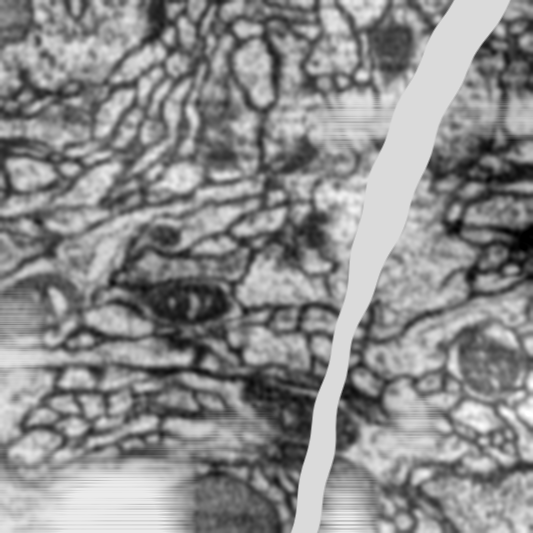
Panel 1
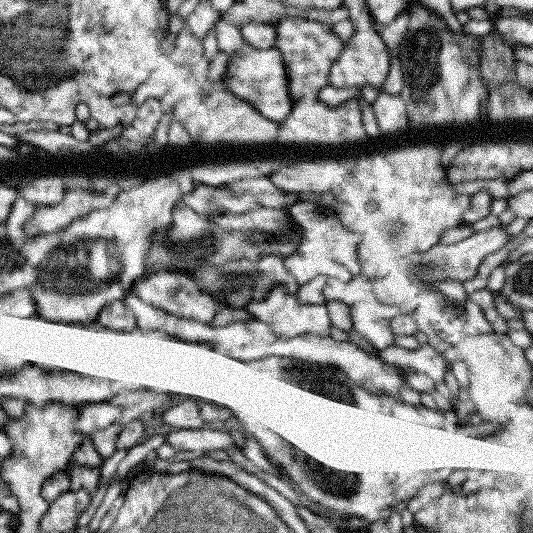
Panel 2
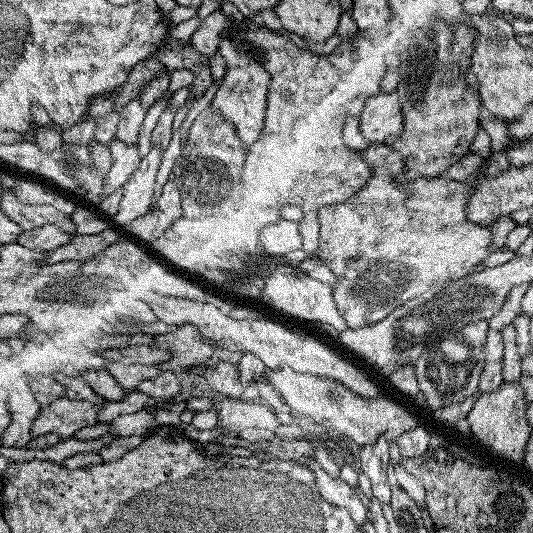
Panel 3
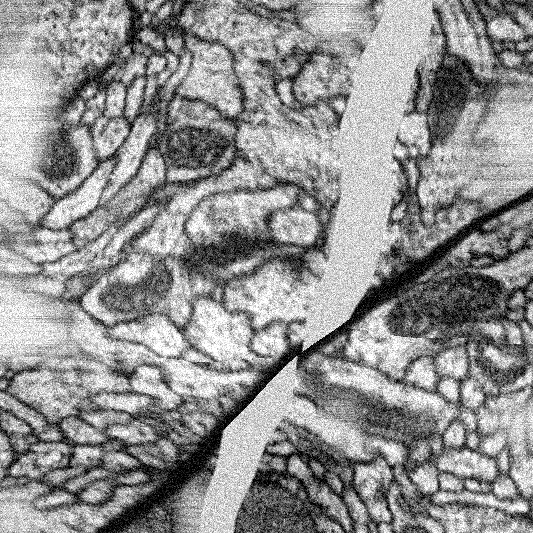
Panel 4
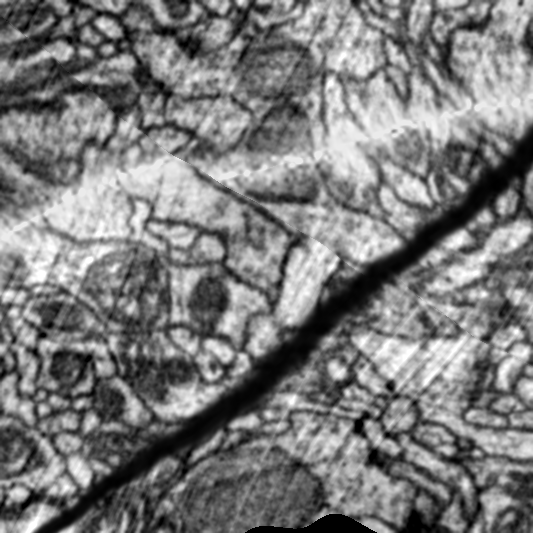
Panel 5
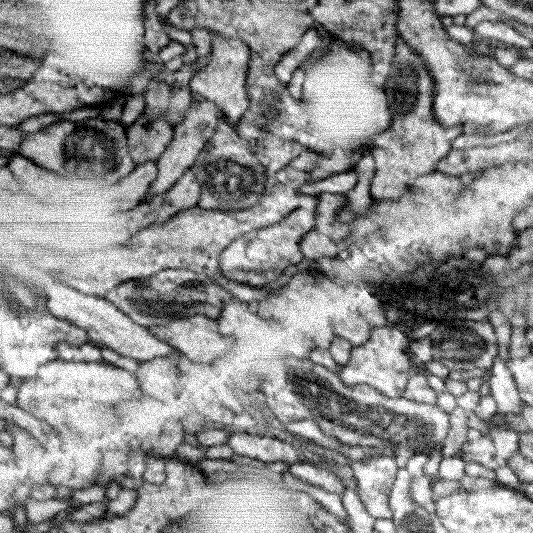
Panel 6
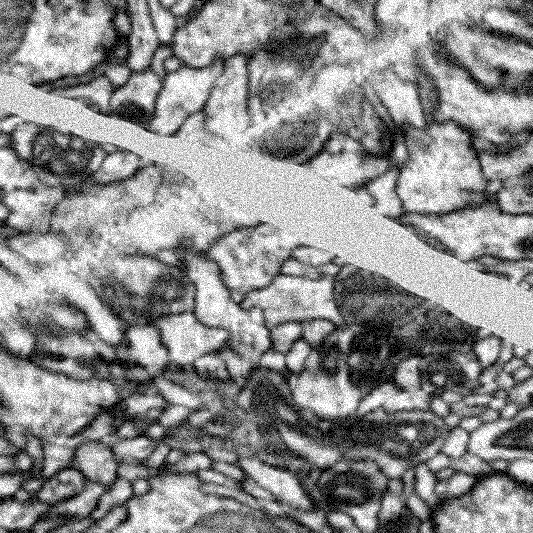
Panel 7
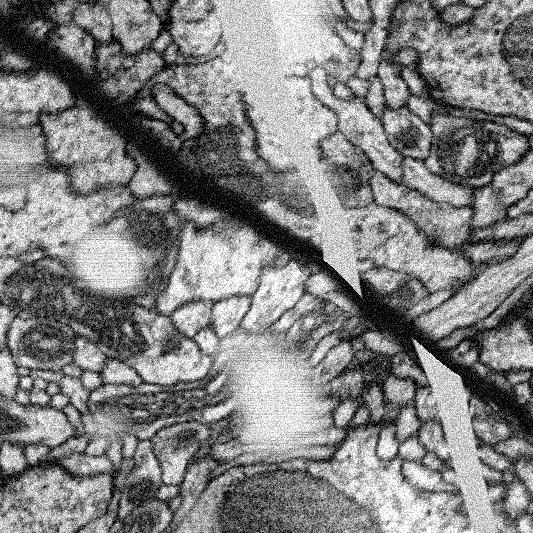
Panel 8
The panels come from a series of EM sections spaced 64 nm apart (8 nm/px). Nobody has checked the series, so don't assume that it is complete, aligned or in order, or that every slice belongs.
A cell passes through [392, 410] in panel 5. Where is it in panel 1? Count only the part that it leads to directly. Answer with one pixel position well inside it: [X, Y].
[64, 403]

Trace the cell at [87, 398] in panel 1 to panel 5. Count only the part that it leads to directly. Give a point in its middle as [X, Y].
[366, 378]

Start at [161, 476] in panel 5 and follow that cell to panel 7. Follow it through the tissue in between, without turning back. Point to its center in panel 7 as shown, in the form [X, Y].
[346, 527]

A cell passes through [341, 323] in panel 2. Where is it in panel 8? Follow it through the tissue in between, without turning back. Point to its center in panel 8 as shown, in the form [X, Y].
[207, 340]

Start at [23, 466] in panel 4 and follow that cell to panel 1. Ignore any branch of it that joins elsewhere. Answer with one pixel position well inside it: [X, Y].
[36, 446]

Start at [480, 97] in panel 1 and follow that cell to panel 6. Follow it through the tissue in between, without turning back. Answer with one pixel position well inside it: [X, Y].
[413, 145]

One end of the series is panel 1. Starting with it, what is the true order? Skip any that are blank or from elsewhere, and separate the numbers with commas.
1, 2, 3, 4, 6, 8, 7, 5

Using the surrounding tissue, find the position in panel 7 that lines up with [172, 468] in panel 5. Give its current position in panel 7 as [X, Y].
[323, 526]

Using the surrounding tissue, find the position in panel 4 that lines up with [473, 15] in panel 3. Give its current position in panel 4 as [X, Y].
[507, 66]

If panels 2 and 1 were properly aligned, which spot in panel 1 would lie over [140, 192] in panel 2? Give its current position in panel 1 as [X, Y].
[92, 233]

